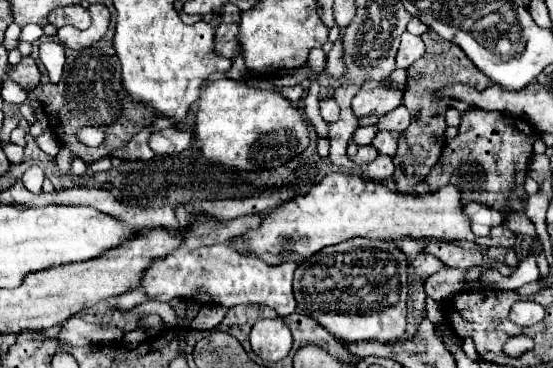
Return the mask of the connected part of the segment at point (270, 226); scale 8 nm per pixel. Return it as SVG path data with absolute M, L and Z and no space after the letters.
M341 173L327 175L307 195L298 195L295 199L287 201L285 205L277 207L275 211L269 211L269 215L263 219L261 227L257 231L247 231L247 235L243 235L243 237L247 237L251 241L251 251L255 255L263 257L265 261L279 263L281 261L279 251L283 249L283 241L289 241L289 249L295 251L301 259L305 259L305 257L321 251L323 247L337 245L337 243L347 241L347 239L357 237L357 235L369 237L369 239L401 239L405 235L413 237L413 239L423 239L423 237L435 237L435 239L443 239L443 241L463 239L463 241L473 241L473 243L483 245L483 247L513 247L513 233L505 225L493 227L491 235L485 239L479 239L471 233L469 221L463 215L459 189L455 189L453 185L447 185L447 187L439 189L437 193L411 197L411 195L403 195L403 193L393 193L377 181L361 179L357 175L341 175Z

